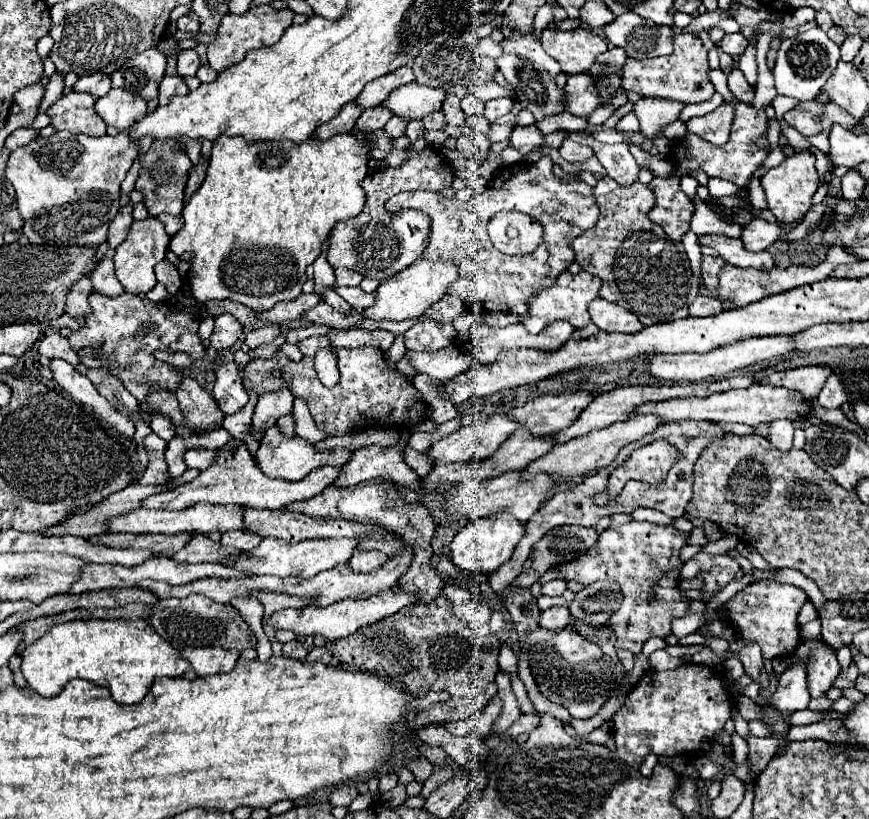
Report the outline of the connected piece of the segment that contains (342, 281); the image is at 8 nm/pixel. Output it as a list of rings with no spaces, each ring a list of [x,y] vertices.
[[[337,268],[335,276],[337,276],[335,286],[359,286],[363,280],[363,276],[359,272],[349,270],[349,268]]]

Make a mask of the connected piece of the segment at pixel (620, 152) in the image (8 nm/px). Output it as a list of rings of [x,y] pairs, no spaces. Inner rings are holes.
[[[577,131],[570,132],[569,137],[578,143],[589,146],[595,152],[597,160],[601,162],[601,166],[607,170],[607,176],[613,178],[615,182],[627,186],[637,180],[639,166],[637,166],[635,158],[631,156],[627,144],[613,144],[613,146],[601,144],[592,137],[582,136]]]

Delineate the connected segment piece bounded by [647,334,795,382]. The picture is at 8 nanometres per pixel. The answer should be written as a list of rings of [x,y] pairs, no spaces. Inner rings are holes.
[[[781,334],[781,336],[757,336],[757,338],[745,338],[745,340],[737,340],[729,346],[721,346],[721,348],[713,348],[711,352],[705,354],[695,354],[695,352],[685,352],[685,354],[659,354],[655,356],[649,364],[647,370],[653,376],[659,376],[663,380],[669,382],[701,382],[707,378],[723,378],[729,372],[741,370],[745,366],[757,364],[761,360],[767,358],[781,358],[789,352],[795,350],[795,342],[791,338],[791,334]]]

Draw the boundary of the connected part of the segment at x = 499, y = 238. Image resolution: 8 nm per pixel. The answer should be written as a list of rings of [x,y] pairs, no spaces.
[[[499,212],[489,220],[489,240],[503,254],[527,254],[543,236],[541,224],[521,212]]]

